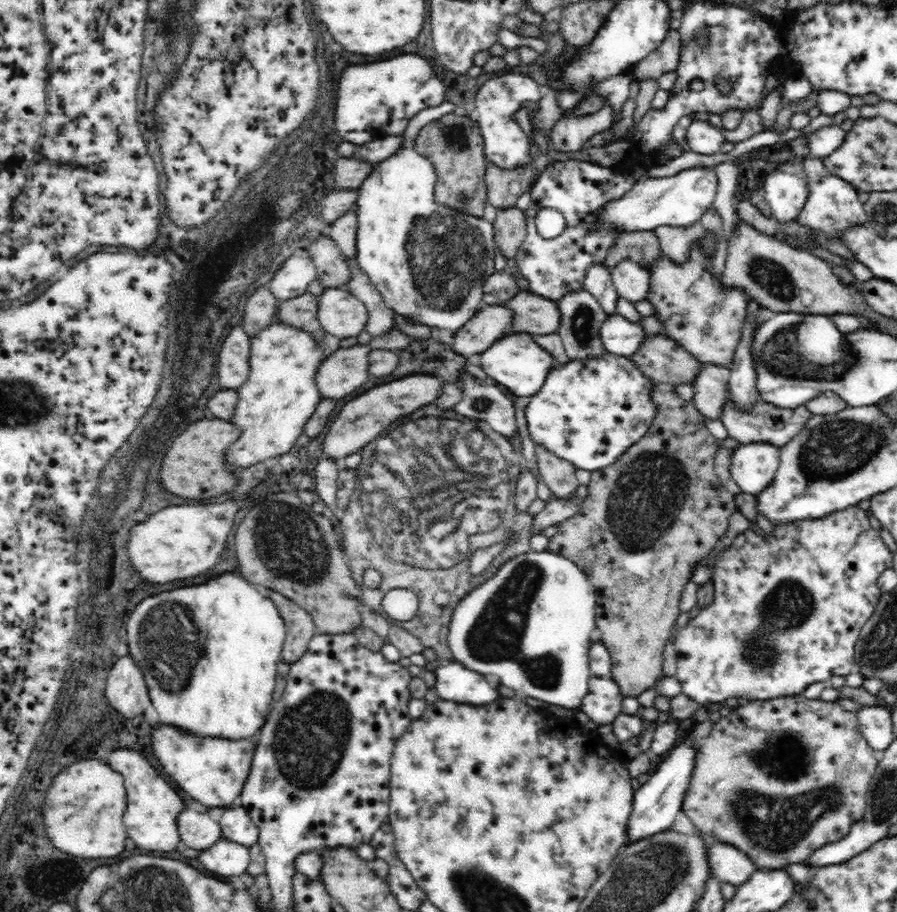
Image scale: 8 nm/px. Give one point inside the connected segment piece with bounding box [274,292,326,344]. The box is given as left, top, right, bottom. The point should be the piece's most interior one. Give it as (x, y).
(300, 312)

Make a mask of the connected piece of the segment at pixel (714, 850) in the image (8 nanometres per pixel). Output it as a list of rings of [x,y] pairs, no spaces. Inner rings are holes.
[[[723,841],[706,845],[706,854],[713,876],[720,883],[728,883],[737,888],[745,884],[758,869],[747,853],[735,845],[724,844]]]

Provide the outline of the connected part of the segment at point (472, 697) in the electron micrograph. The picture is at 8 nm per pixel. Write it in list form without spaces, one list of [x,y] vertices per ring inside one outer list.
[[[456,660],[446,665],[440,664],[435,673],[435,688],[440,699],[460,704],[485,705],[498,698],[496,688],[492,688],[482,674],[465,668]]]

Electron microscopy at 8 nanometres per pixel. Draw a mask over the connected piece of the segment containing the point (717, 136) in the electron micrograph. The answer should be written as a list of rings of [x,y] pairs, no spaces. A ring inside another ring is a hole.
[[[701,117],[692,120],[688,128],[686,141],[693,152],[700,155],[712,155],[721,151],[721,146],[725,141],[719,128],[712,126],[708,120],[703,121]]]

